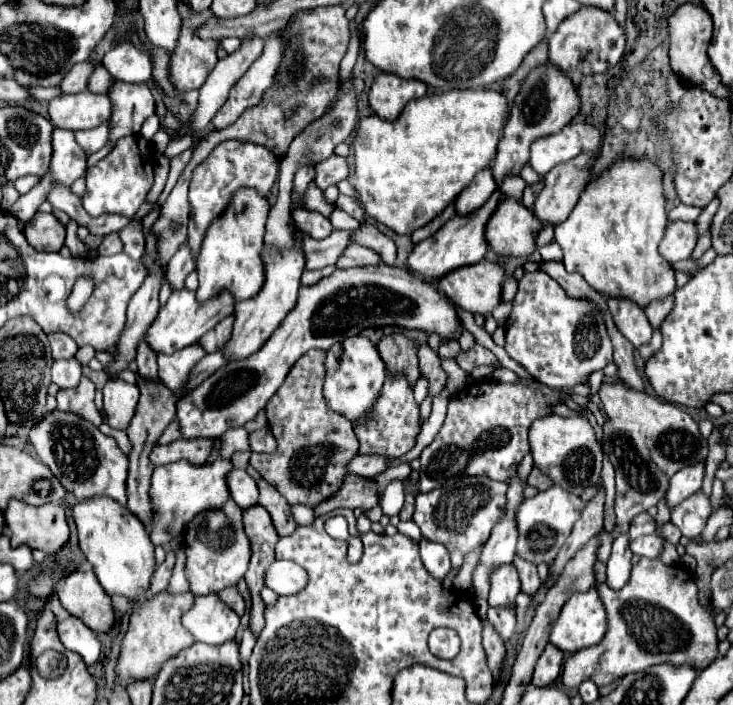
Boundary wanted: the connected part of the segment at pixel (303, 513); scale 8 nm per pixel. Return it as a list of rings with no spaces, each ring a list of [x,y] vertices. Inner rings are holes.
[[[295,504],[295,506],[291,506],[291,514],[293,514],[293,518],[295,518],[295,522],[297,522],[299,526],[307,526],[307,524],[311,524],[311,522],[315,520],[313,508],[309,508],[309,506],[305,506],[305,504]]]

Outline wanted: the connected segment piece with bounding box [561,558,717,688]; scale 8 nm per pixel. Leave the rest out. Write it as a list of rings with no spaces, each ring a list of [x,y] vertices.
[[[641,558],[621,590],[611,590],[605,582],[595,588],[607,612],[607,632],[599,644],[583,648],[565,660],[561,680],[567,688],[579,688],[585,680],[607,686],[625,674],[661,662],[691,664],[703,670],[717,658],[717,626],[709,610],[697,600],[693,576],[681,566]]]

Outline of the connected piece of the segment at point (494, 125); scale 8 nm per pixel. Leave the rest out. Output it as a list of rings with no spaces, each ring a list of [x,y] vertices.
[[[447,90],[411,100],[397,120],[381,120],[375,114],[357,120],[353,152],[355,152],[355,180],[353,186],[365,204],[365,210],[377,222],[393,228],[397,234],[413,234],[423,224],[431,222],[471,180],[475,174],[491,164],[503,124],[507,122],[509,102],[497,90]]]

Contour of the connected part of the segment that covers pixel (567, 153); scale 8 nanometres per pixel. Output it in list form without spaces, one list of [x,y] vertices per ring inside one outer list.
[[[571,122],[563,130],[541,136],[531,144],[531,166],[537,174],[547,174],[555,164],[575,158],[579,152],[597,150],[601,132],[595,126]]]

